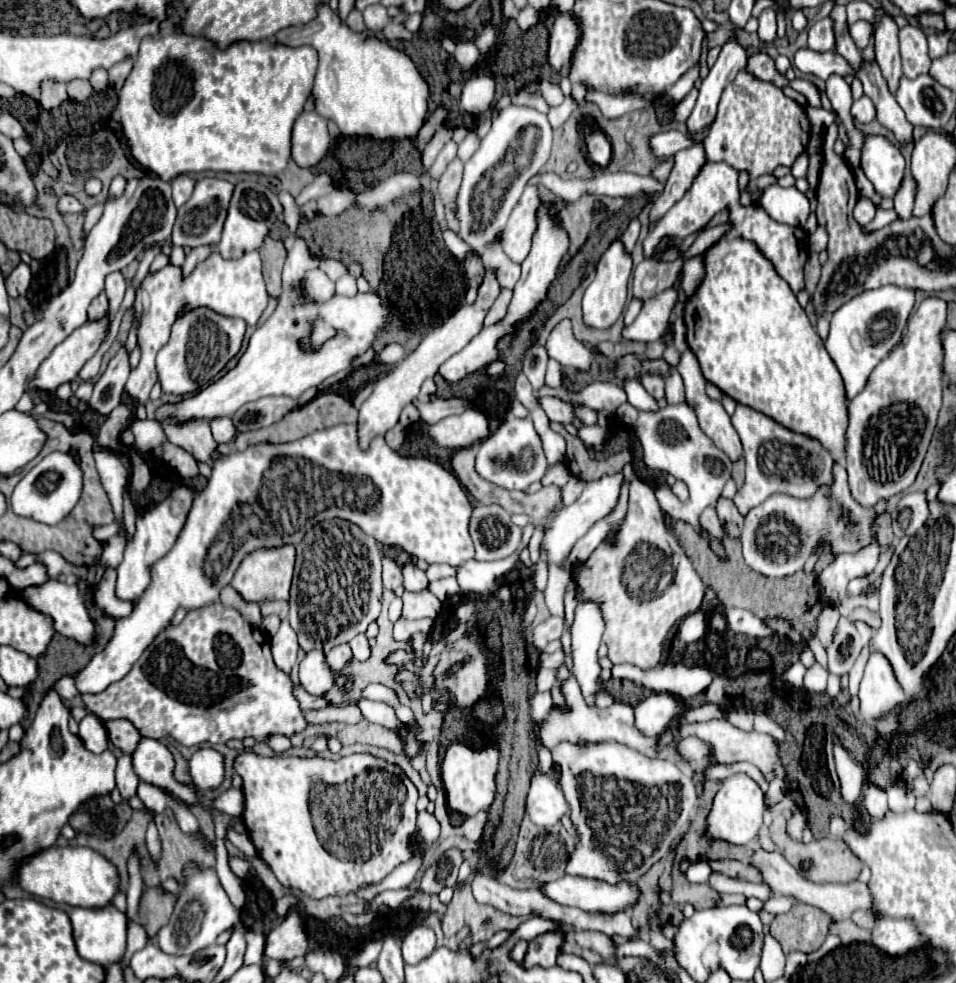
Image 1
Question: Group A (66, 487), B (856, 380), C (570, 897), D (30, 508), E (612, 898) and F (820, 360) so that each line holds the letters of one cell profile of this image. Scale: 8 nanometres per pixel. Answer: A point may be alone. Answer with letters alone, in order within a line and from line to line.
A D
B
C E
F

